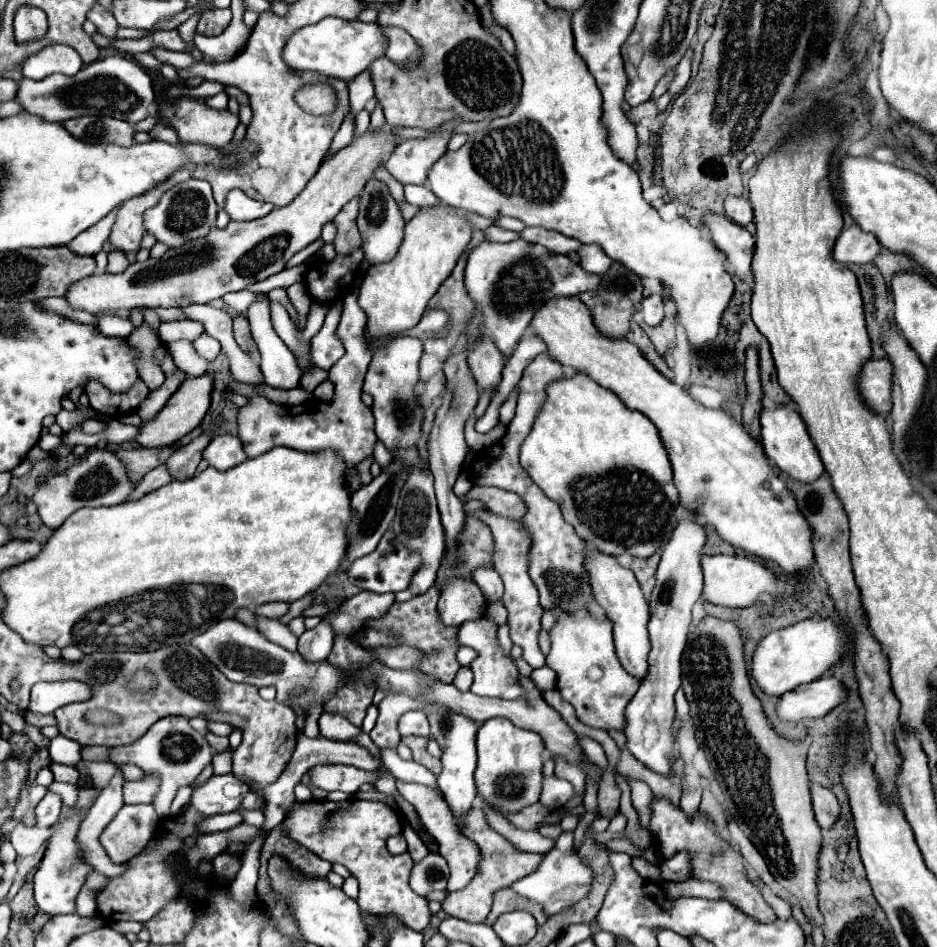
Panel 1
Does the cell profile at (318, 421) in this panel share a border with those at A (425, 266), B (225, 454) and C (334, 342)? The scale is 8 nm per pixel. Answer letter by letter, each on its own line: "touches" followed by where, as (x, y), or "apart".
A: touches (364, 312)
B: touches (242, 444)
C: touches (339, 339)

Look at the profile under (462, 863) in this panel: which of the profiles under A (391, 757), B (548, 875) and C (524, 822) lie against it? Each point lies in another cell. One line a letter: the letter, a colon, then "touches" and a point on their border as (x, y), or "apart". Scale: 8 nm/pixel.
A: touches (417, 783)
B: apart
C: apart

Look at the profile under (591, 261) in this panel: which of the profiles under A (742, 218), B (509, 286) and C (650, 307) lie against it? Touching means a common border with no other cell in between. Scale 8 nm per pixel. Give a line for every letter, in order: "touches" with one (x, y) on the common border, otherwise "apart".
A: apart
B: touches (588, 271)
C: apart

